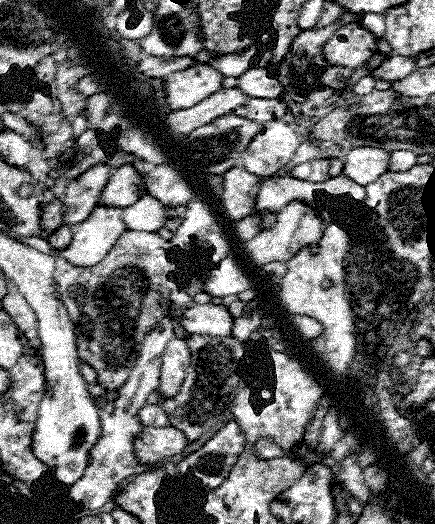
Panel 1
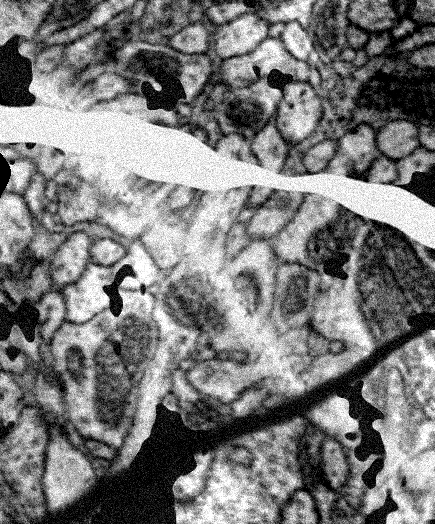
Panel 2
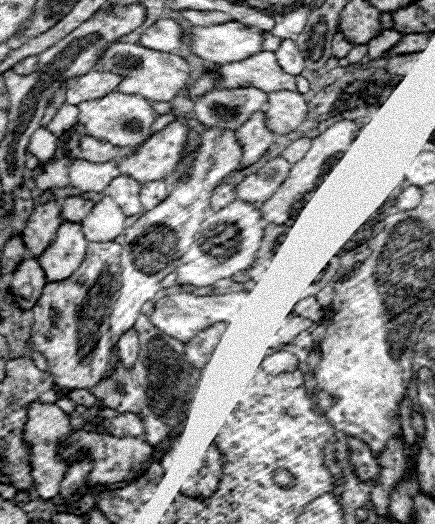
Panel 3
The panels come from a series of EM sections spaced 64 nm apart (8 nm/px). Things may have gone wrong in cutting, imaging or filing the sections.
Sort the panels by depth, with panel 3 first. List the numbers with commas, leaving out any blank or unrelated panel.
3, 2, 1

